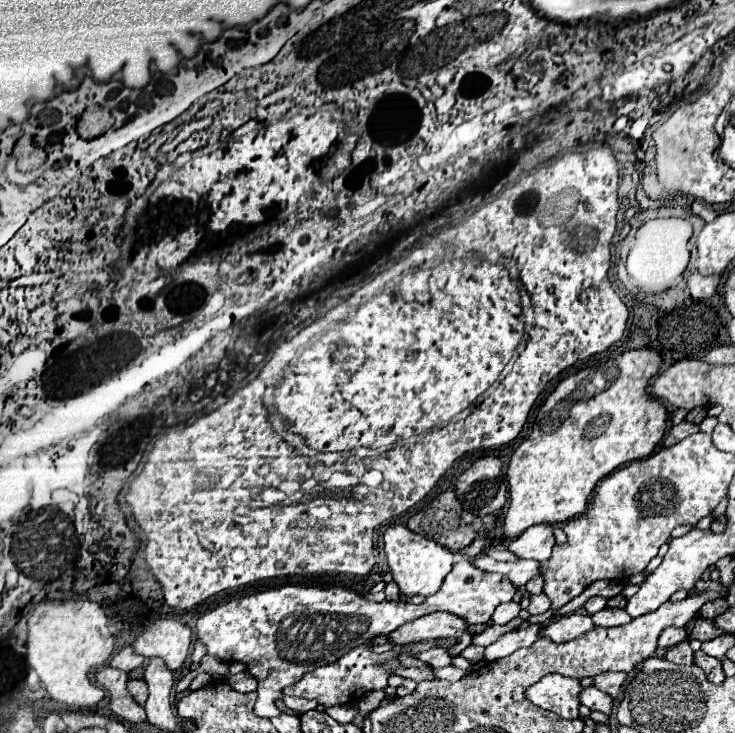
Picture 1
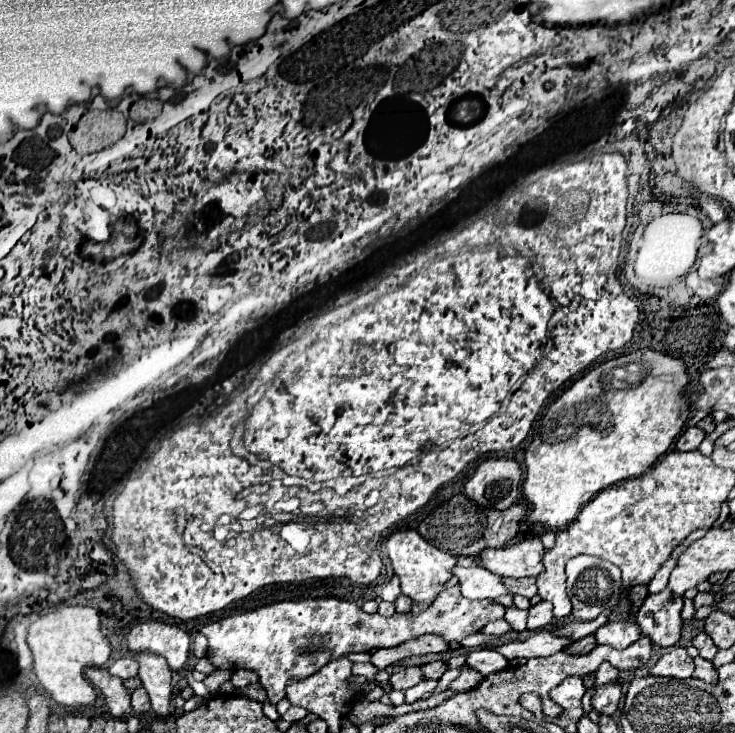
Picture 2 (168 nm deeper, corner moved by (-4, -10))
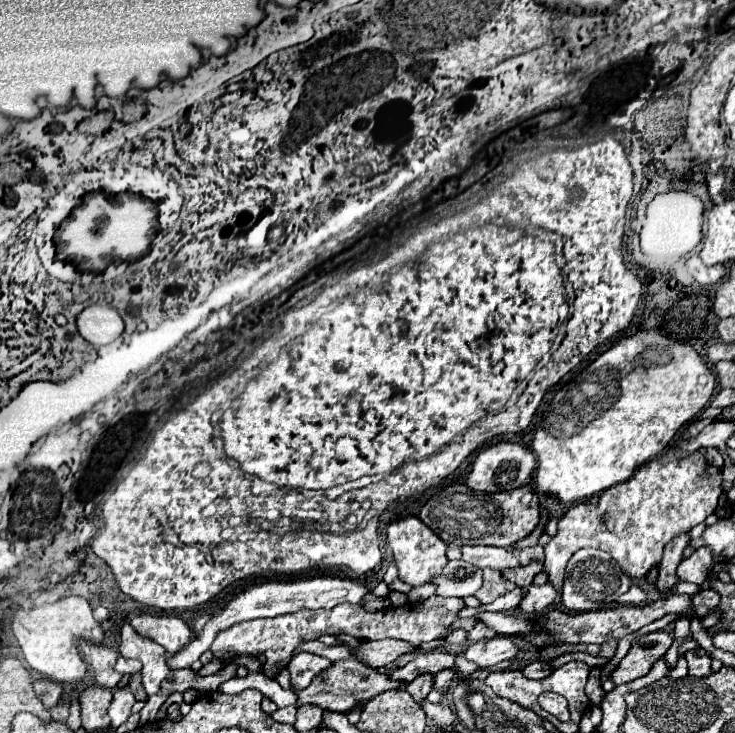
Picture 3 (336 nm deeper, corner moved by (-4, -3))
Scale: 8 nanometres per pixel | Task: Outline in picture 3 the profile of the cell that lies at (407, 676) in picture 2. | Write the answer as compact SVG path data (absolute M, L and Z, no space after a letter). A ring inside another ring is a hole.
M348 659L348 661L334 661L324 673L314 677L312 685L308 685L304 691L296 691L296 693L298 693L298 705L312 703L312 705L320 705L322 709L328 709L328 711L350 711L354 703L368 701L368 699L376 697L380 691L398 689L400 685L404 685L404 681L394 681L394 679L390 679L390 675L380 673L358 659Z

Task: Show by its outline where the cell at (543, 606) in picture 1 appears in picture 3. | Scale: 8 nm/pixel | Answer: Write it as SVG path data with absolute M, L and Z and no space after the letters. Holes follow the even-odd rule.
M530 585L528 587L528 595L522 599L522 603L520 603L520 611L524 611L524 613L528 613L528 615L534 615L534 613L540 613L540 611L544 611L544 609L548 609L552 603L554 603L554 599L556 599L556 591L552 589L552 585L540 585L540 587L536 587L536 585Z

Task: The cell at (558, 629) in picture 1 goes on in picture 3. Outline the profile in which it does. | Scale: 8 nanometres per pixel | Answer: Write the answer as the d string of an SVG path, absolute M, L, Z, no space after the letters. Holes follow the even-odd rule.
M496 635L488 641L480 641L480 643L472 643L468 647L468 651L464 653L464 657L472 663L476 663L480 669L492 667L500 661L506 659L514 659L520 653L520 647L516 645L516 637L512 635Z

